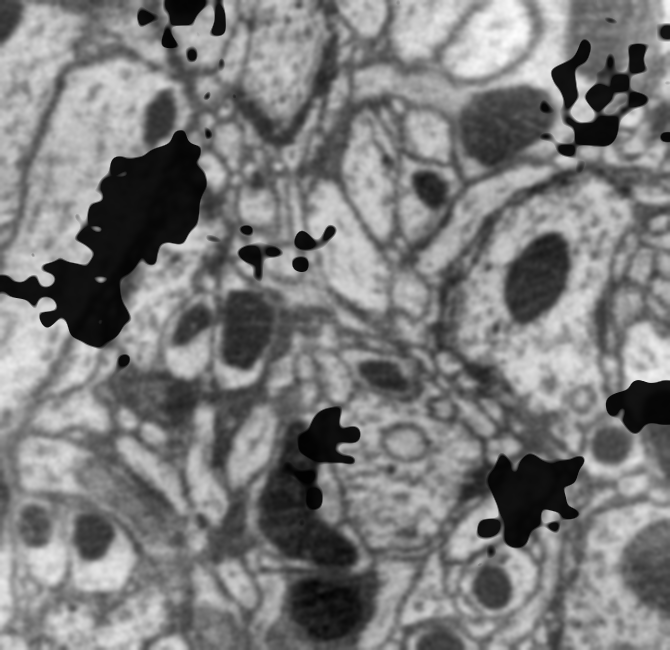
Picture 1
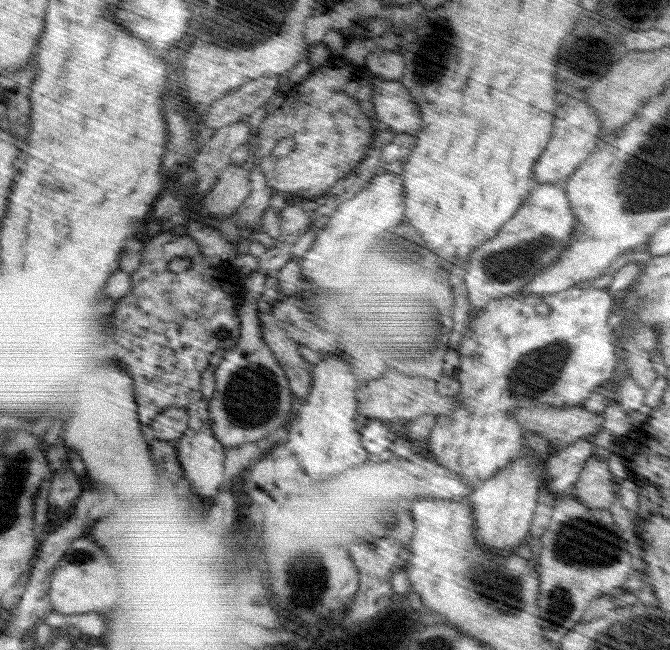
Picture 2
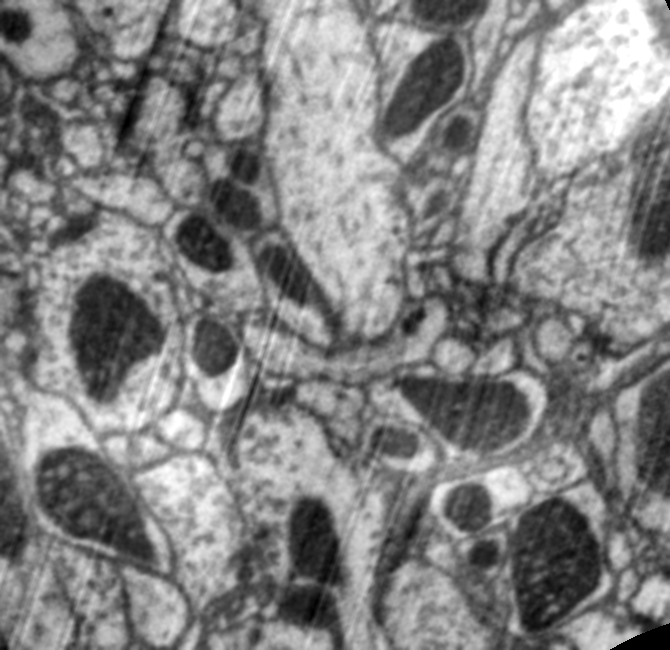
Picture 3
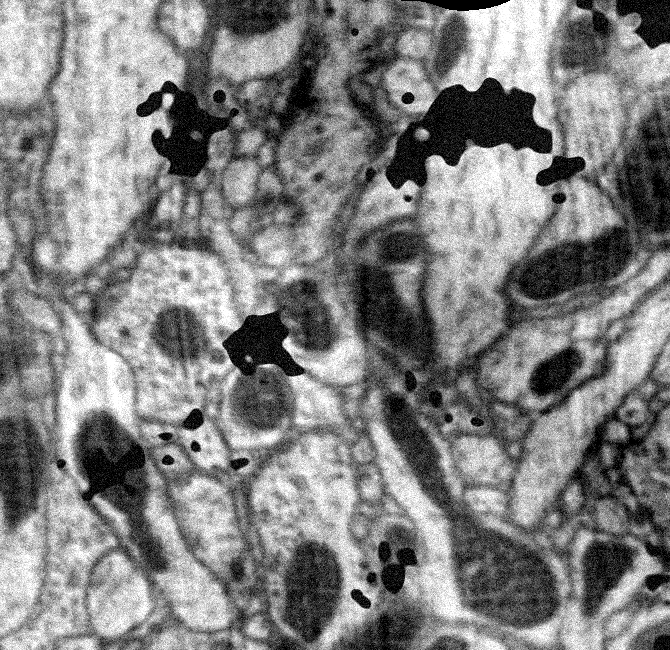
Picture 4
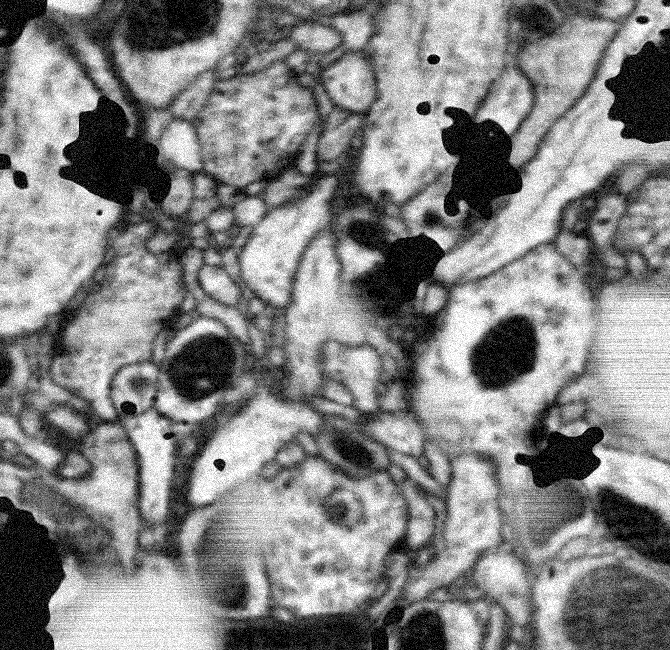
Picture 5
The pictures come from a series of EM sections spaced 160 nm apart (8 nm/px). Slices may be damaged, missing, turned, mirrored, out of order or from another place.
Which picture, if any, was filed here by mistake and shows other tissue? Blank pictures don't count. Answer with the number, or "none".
none

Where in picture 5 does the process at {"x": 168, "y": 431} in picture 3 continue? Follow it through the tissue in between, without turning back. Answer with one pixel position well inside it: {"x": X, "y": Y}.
{"x": 156, "y": 449}

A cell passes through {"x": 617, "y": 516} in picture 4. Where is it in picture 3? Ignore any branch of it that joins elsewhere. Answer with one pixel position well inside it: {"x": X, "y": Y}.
{"x": 554, "y": 336}

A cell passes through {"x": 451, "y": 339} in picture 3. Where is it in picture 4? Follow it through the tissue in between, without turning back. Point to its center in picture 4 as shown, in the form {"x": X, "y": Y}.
{"x": 479, "y": 499}

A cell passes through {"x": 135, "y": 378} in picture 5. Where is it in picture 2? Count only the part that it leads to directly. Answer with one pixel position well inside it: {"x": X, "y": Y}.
{"x": 170, "y": 425}

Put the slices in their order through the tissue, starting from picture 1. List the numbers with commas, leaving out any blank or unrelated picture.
1, 5, 2, 4, 3

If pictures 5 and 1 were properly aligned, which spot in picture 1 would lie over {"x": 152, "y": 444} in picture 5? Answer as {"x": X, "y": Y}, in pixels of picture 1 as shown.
{"x": 213, "y": 409}

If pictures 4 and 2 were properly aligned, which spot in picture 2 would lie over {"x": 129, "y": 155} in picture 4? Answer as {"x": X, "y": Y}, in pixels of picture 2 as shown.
{"x": 121, "y": 160}

